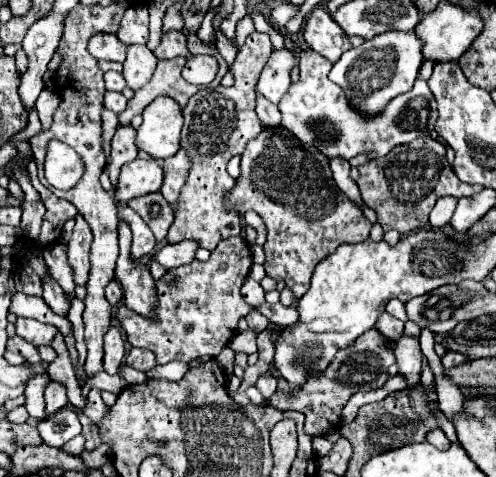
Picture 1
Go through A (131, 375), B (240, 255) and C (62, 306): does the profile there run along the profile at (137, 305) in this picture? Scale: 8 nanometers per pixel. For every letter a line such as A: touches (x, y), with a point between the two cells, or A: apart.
A: apart
B: touches (141, 314)
C: apart

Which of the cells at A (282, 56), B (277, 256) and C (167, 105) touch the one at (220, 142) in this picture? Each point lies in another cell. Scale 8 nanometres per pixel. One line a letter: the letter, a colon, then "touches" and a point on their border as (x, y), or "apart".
A: touches (262, 69)
B: touches (228, 207)
C: touches (181, 128)

